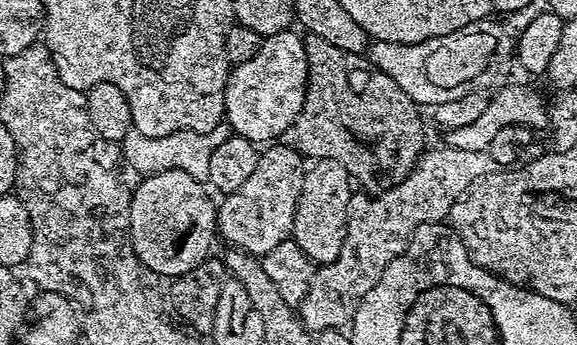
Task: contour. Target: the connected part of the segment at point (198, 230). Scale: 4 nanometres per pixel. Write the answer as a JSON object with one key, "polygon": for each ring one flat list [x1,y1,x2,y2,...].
{"polygon":[[184,170,148,174,140,182,143,183,131,190,131,243,135,254,140,263,148,266,154,274,167,280,176,278,178,274,189,272,189,268,204,262,212,253,211,241,217,238,216,203,211,203,208,187]]}

